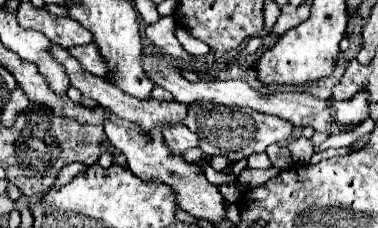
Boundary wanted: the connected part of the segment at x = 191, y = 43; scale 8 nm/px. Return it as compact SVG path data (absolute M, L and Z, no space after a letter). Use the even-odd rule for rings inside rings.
M177 26L175 36L177 36L177 40L181 42L181 46L183 46L189 54L193 54L193 56L203 56L203 54L209 54L209 52L211 52L211 48L207 48L207 44L203 44L203 42L197 40L197 38L193 38L189 32L185 32L185 28L179 28L179 26Z

